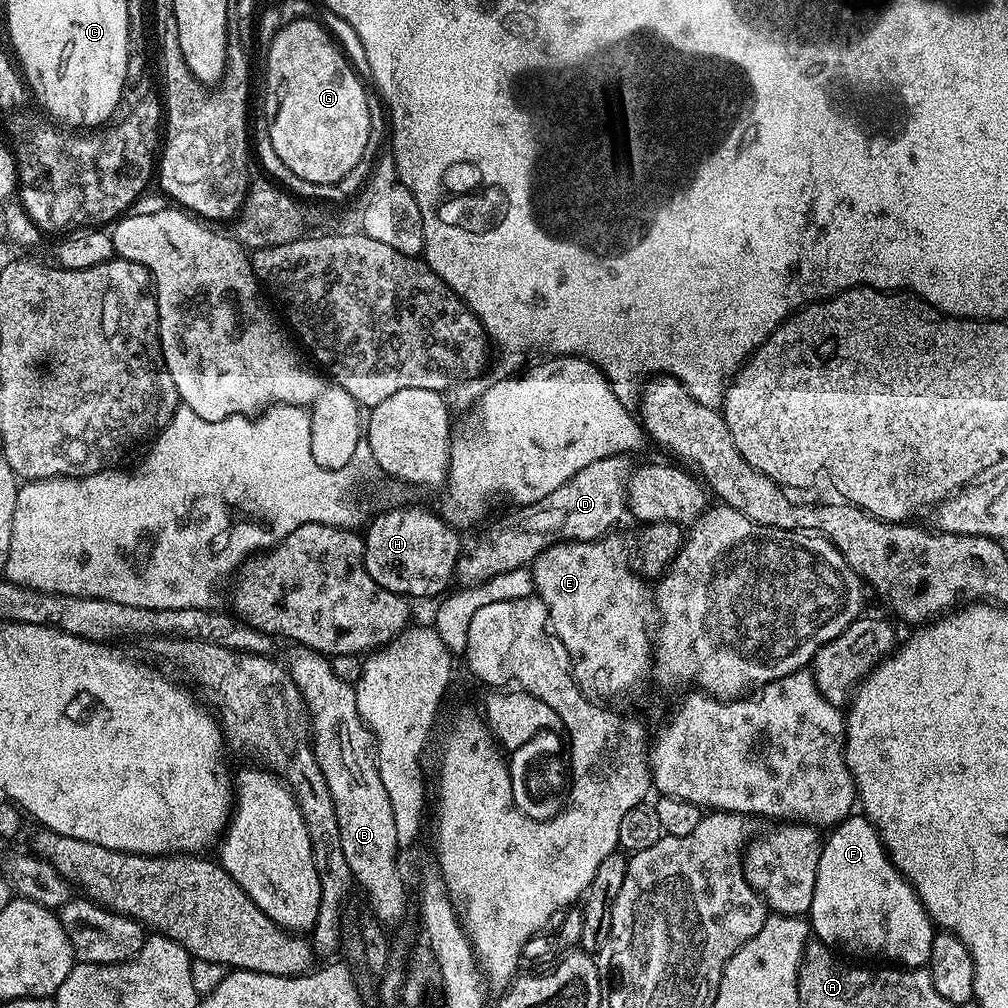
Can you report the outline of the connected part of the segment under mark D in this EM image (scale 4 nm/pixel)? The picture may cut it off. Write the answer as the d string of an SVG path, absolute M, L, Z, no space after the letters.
M628 454L618 456L607 456L598 462L590 462L590 466L582 466L574 478L570 478L554 494L546 494L536 504L526 504L515 509L509 520L484 532L472 545L465 547L460 554L460 560L456 564L455 579L465 588L477 587L486 583L498 574L512 571L515 568L527 568L532 561L542 554L545 548L552 544L559 544L562 540L598 540L602 536L609 535L612 528L628 512L628 478L634 471L633 457Z

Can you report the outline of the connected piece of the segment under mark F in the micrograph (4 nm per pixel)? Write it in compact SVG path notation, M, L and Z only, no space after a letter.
M853 814L835 825L828 835L821 845L818 878L814 878L814 898L807 913L811 935L819 943L848 958L869 956L872 959L869 961L891 962L901 968L925 967L932 959L932 943L937 929L912 889L912 883L892 865L880 833L866 816Z

